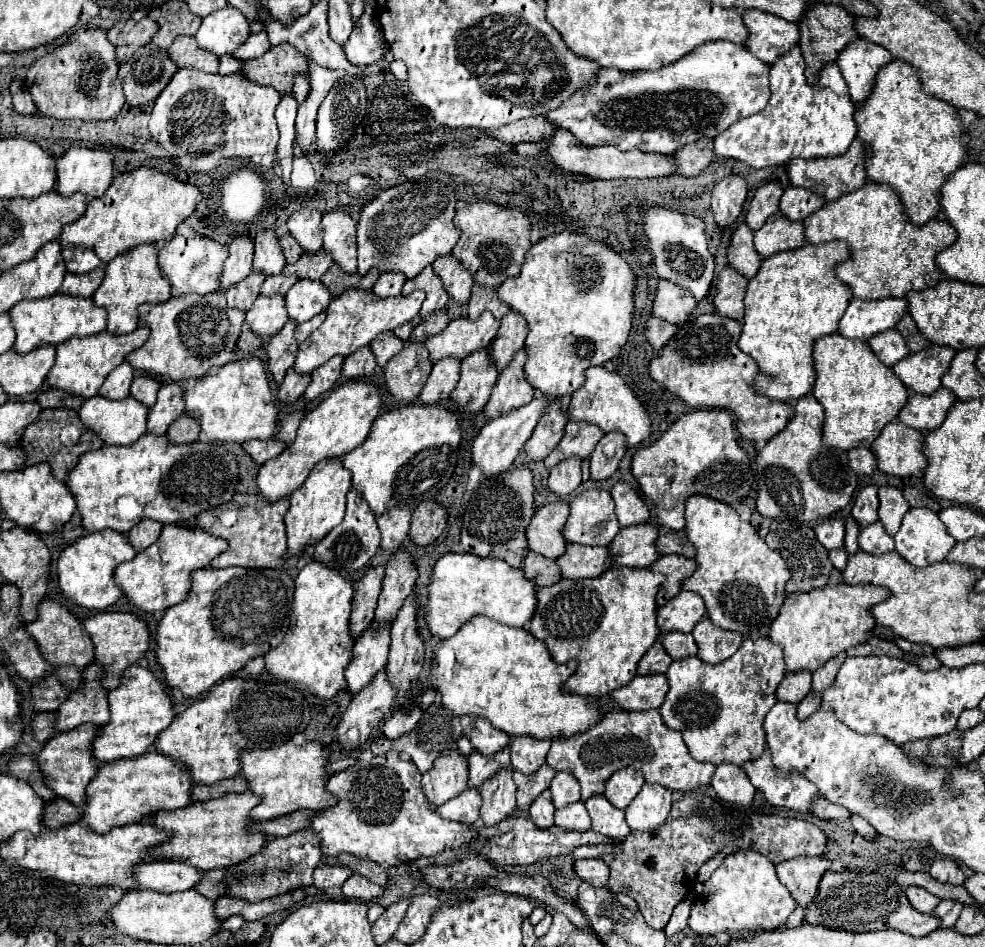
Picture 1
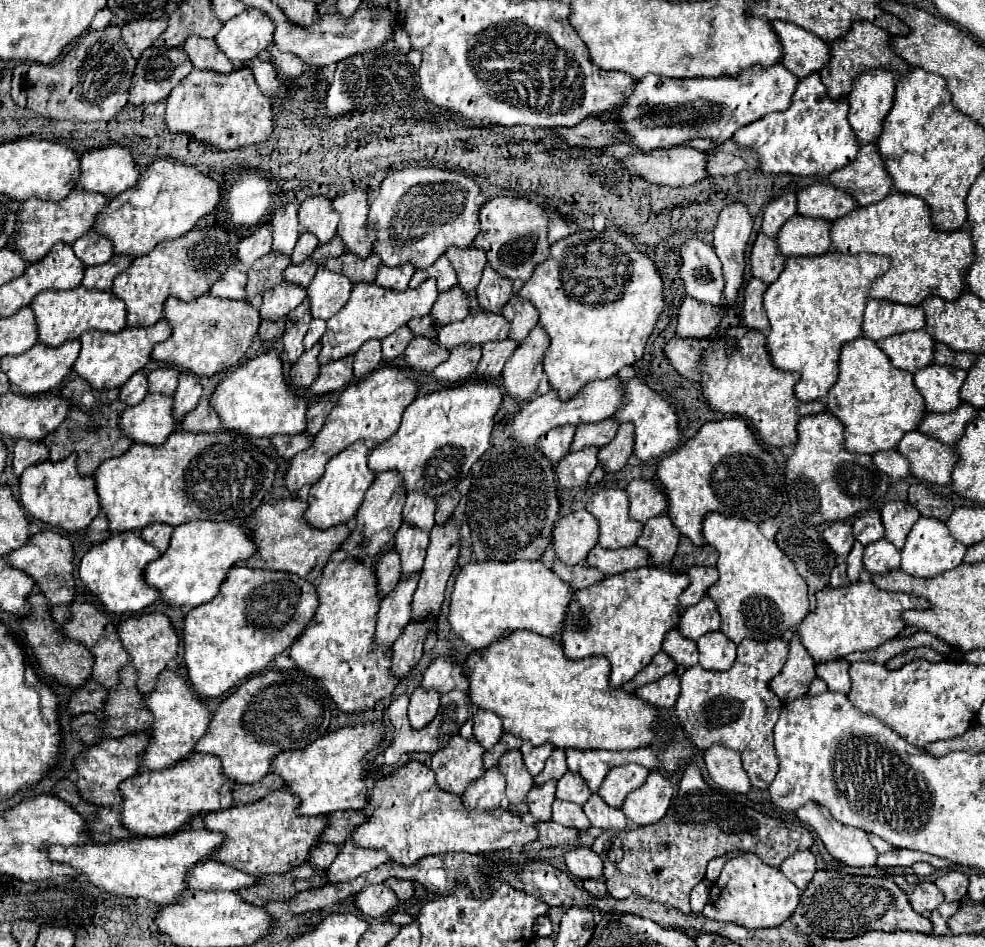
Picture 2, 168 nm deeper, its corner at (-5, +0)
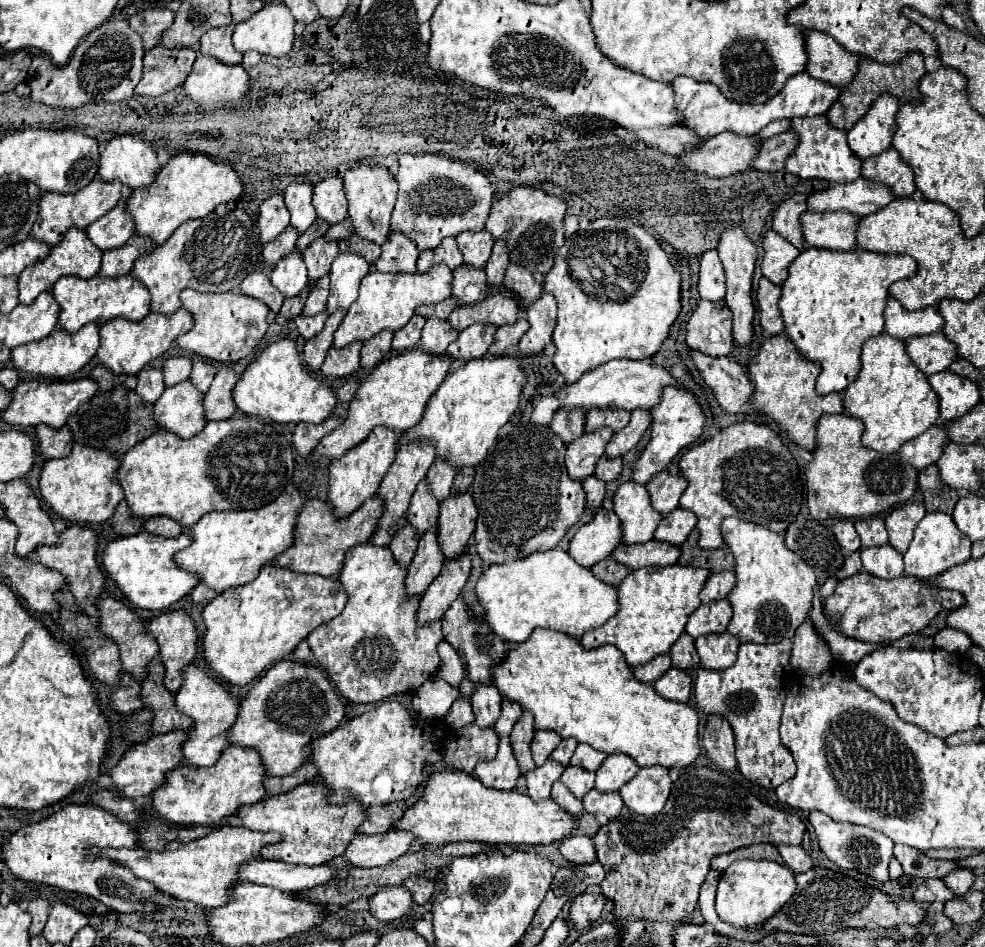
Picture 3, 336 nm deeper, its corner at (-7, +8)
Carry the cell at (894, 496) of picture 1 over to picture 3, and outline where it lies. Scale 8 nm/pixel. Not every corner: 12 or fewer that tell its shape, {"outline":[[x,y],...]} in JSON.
{"outline":[[917,502],[885,516],[889,544],[905,552],[925,508]]}

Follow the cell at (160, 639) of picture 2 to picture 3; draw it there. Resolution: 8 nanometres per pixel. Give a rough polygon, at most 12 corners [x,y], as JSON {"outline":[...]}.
{"outline":[[181,610],[145,624],[159,644],[165,688],[179,690],[181,668],[197,652],[197,630]]}

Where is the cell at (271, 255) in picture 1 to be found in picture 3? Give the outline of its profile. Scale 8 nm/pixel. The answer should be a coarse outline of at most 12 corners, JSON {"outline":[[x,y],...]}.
{"outline":[[291,184],[285,190],[289,226],[299,234],[317,220],[313,184]]}

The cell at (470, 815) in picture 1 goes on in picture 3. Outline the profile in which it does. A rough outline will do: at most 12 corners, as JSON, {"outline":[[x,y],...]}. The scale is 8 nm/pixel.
{"outline":[[509,738],[475,774],[489,788],[515,788],[519,766]]}

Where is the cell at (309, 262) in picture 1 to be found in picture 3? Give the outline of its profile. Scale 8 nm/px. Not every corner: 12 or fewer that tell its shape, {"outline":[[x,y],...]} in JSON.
{"outline":[[349,220],[331,226],[325,232],[325,240],[341,242],[353,234]]}

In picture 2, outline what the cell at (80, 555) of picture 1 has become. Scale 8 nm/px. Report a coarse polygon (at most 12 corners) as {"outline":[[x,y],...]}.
{"outline":[[133,532],[113,534],[79,564],[107,612],[159,600],[145,566],[161,552]]}

